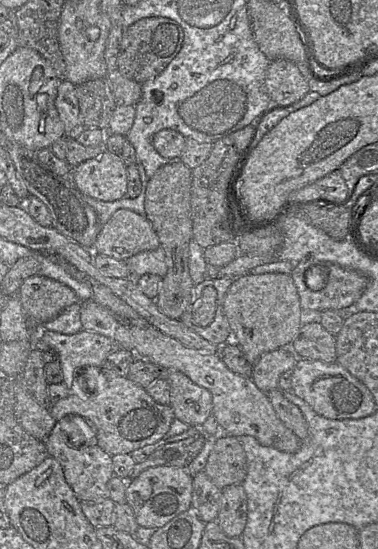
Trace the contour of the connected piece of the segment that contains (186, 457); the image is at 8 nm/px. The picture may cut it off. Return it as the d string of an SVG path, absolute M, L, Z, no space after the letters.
M198 433L187 439L165 444L147 459L136 463L128 480L135 479L142 471L156 466L187 467L199 454L206 436Z

